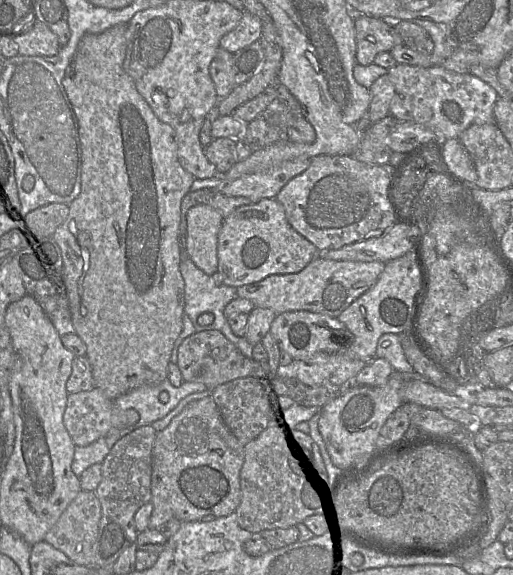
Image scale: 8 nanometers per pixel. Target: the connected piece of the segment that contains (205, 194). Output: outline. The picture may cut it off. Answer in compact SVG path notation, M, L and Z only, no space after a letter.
M206 188L197 191L189 191L181 202L181 220L180 220L180 248L182 256L186 256L186 229L187 229L187 212L190 208L205 204L212 206L226 218L235 209L249 205L253 201L247 197L229 197L224 195L220 188Z

